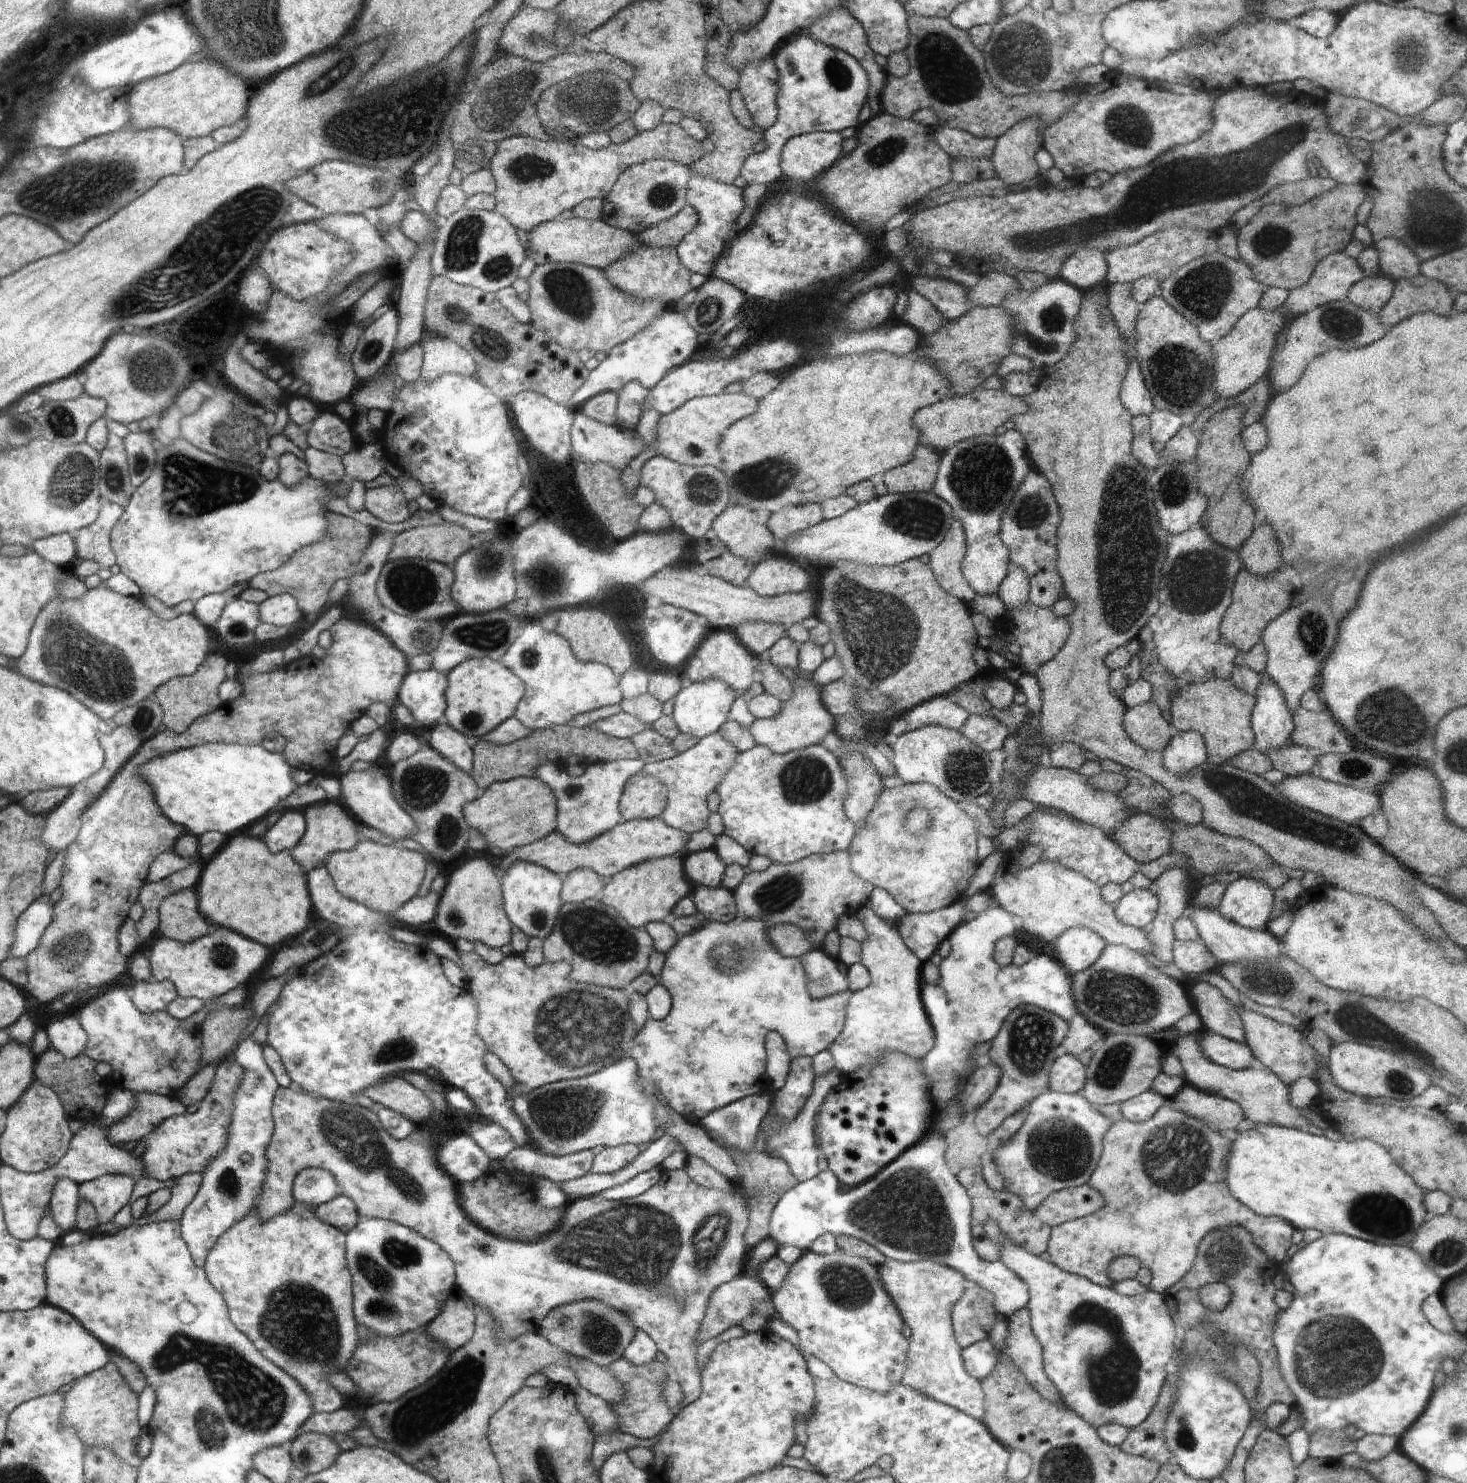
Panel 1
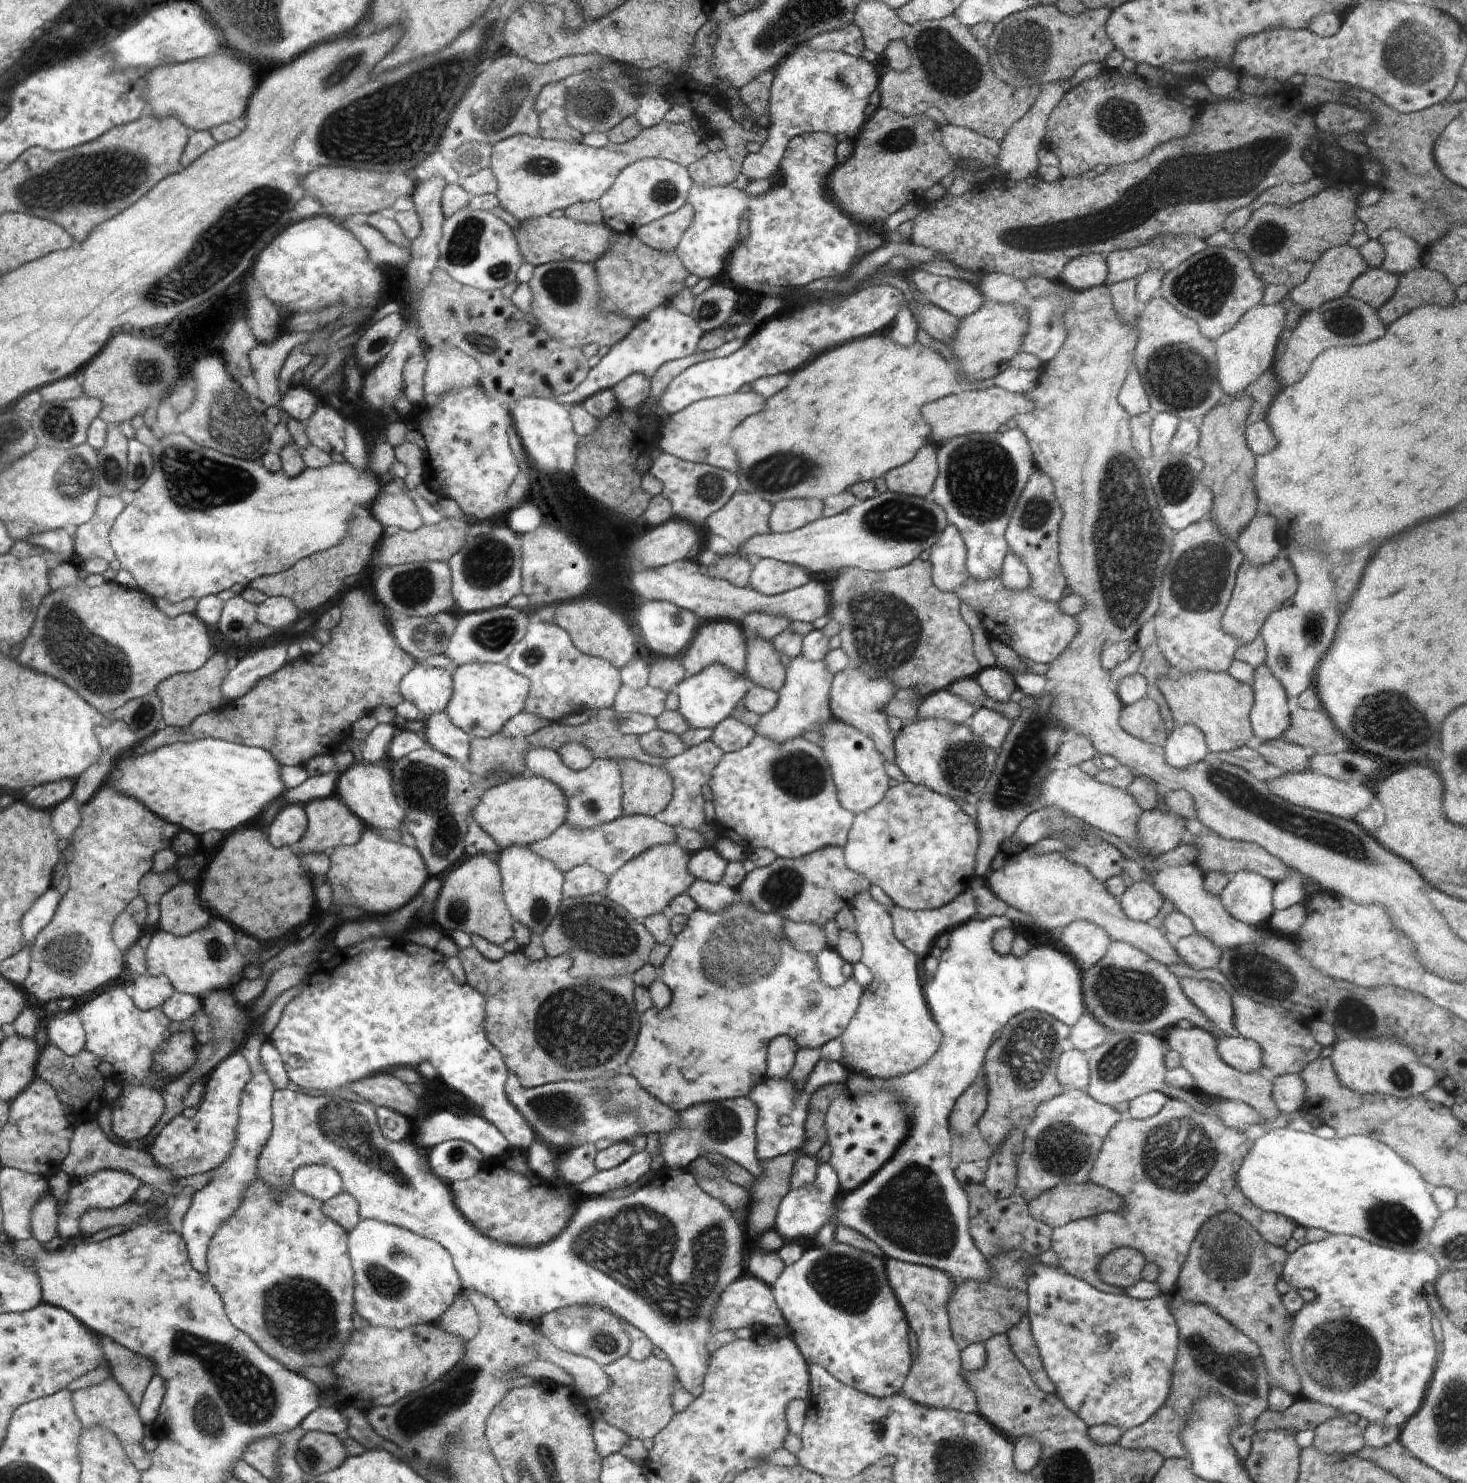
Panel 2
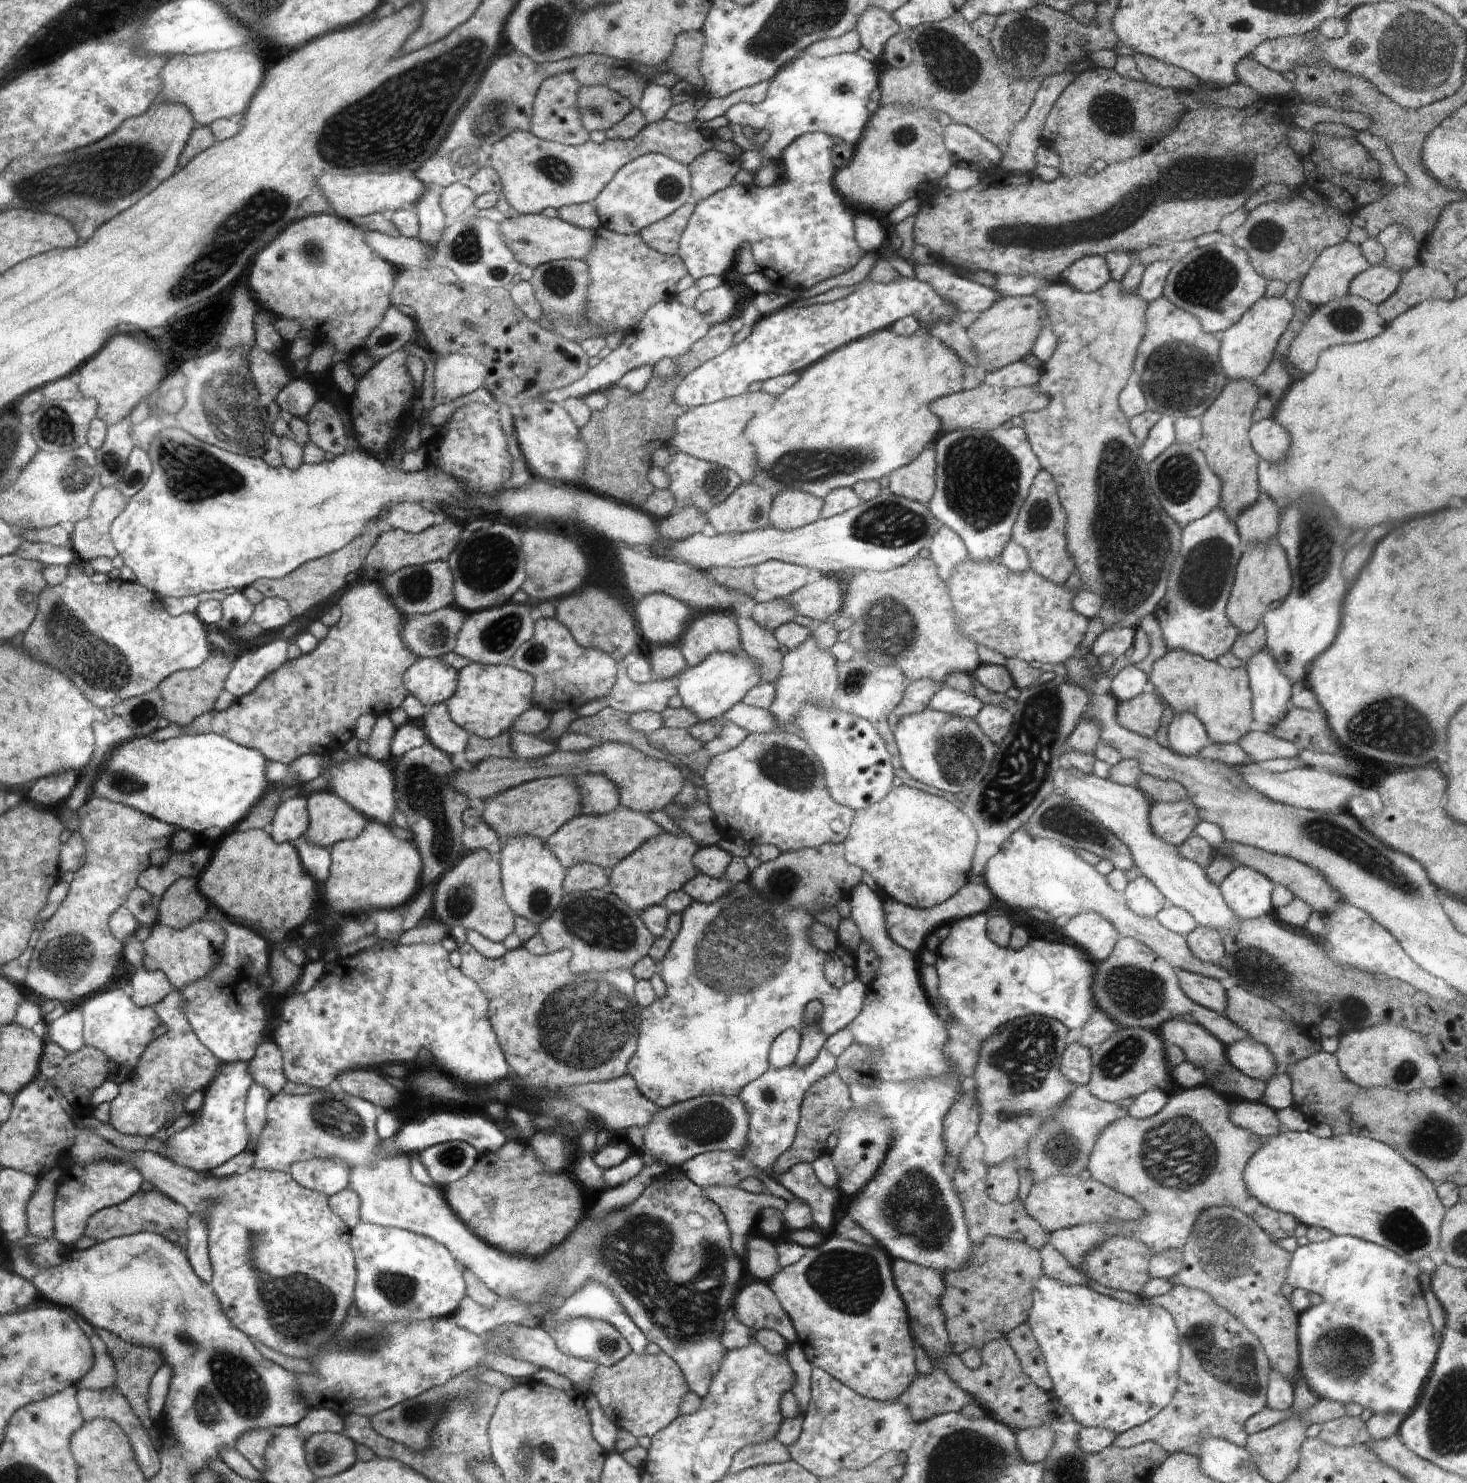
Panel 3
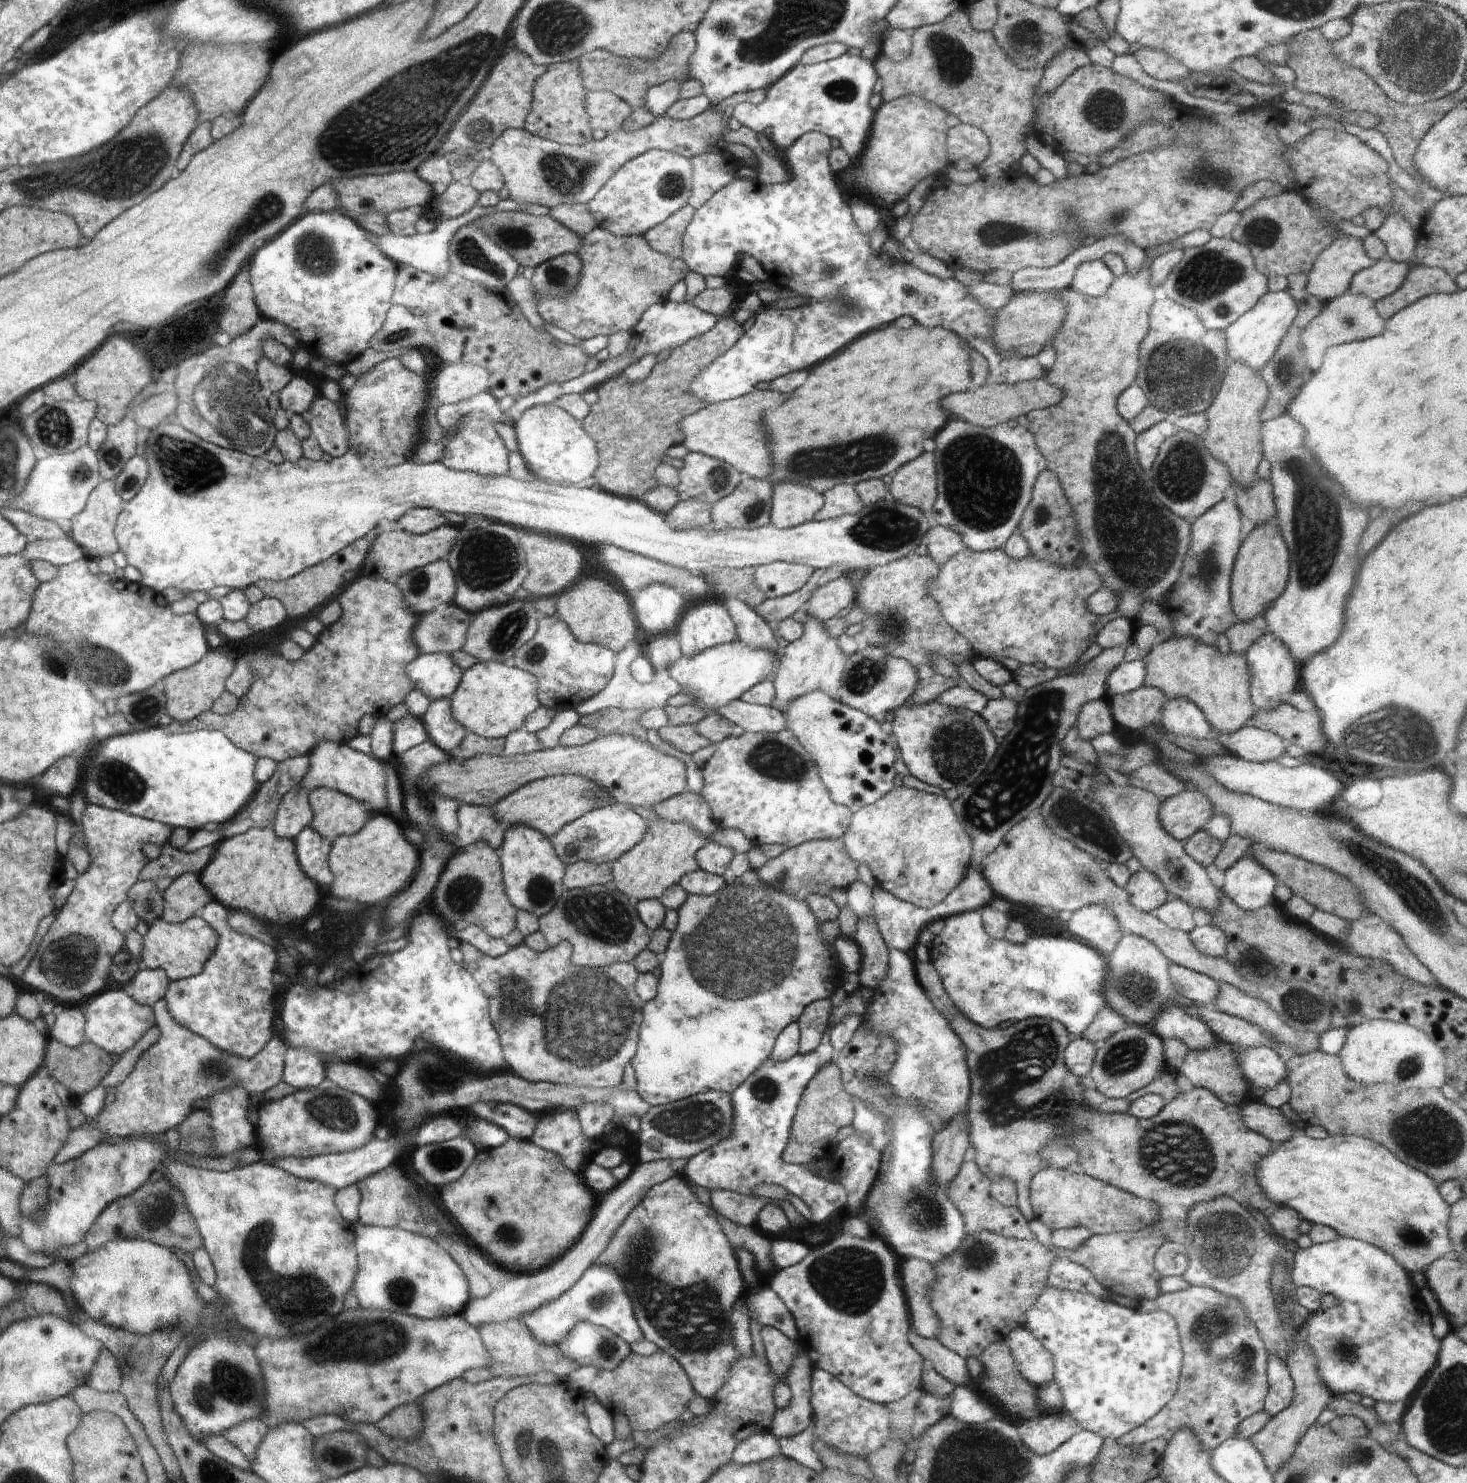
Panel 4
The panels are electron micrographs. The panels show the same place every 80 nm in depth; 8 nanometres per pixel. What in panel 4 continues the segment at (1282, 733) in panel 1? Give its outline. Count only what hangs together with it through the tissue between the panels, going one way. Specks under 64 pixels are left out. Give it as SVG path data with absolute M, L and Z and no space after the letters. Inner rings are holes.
M1267 632L1264 638L1258 638L1258 642L1254 642L1245 653L1245 658L1250 678L1249 696L1257 712L1274 712L1284 704L1286 694L1300 687L1296 684L1300 680L1298 665L1294 664L1282 642L1278 642L1272 634Z

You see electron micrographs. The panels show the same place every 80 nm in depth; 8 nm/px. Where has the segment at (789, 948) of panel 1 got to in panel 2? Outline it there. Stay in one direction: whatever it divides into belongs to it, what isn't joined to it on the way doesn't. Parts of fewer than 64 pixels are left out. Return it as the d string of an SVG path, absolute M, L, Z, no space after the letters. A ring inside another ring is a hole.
M788 921L785 924L785 933L794 941L798 950L817 955L830 949L824 929L819 924Z

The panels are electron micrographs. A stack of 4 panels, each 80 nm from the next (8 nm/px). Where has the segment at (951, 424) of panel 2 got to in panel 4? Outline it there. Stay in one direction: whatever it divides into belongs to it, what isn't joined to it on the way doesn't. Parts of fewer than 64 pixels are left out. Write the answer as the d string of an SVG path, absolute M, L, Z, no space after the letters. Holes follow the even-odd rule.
M1043 377L1040 380L1022 382L1014 386L985 383L980 387L971 387L968 392L946 396L942 400L942 406L946 406L954 418L960 418L974 426L994 428L998 424L1017 419L1031 411L1040 411L1056 406L1060 400L1062 400L1062 390L1058 386L1048 384Z

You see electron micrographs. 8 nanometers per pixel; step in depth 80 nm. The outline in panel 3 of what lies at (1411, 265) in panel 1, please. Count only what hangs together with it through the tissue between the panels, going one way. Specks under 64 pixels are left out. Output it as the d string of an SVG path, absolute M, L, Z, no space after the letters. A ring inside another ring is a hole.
M1388 226L1378 234L1377 240L1385 249L1383 265L1387 268L1404 272L1420 262L1418 257L1421 244L1417 243L1406 228Z

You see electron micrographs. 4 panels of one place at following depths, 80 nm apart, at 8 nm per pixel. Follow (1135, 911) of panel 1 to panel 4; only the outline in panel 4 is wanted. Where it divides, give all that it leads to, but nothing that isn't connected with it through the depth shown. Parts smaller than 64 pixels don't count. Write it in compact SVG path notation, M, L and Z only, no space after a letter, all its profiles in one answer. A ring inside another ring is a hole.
M1141 868L1136 874L1131 874L1125 890L1130 898L1130 904L1142 912L1152 912L1170 897L1162 882L1148 870Z

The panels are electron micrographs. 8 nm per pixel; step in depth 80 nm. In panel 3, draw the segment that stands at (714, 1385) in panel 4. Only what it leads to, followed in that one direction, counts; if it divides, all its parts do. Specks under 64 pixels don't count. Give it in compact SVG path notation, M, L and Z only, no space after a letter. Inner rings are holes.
M327 1088L301 1096L281 1091L272 1097L274 1102L270 1102L270 1126L265 1126L262 1146L256 1148L254 1169L287 1173L296 1162L316 1158L345 1161L351 1167L348 1188L354 1190L361 1200L361 1221L408 1230L441 1243L457 1263L480 1278L497 1297L515 1297L530 1303L538 1301L549 1291L555 1291L557 1295L564 1295L566 1298L590 1279L605 1283L621 1300L633 1322L648 1336L649 1342L657 1344L678 1364L689 1384L689 1391L694 1392L701 1400L709 1394L709 1387L727 1354L727 1349L721 1342L722 1336L732 1310L734 1286L741 1284L745 1267L742 1258L732 1251L731 1233L722 1212L680 1168L669 1167L660 1179L653 1181L642 1192L634 1204L616 1210L606 1218L606 1222L600 1222L600 1226L590 1226L586 1230L578 1228L562 1246L550 1252L540 1266L540 1262L532 1262L530 1258L506 1256L500 1250L496 1252L496 1248L489 1246L484 1239L477 1238L457 1216L450 1216L451 1207L446 1204L440 1190L436 1192L436 1188L424 1186L414 1180L406 1156L376 1156L380 1138L376 1134L377 1107L373 1103L342 1091L333 1093Z

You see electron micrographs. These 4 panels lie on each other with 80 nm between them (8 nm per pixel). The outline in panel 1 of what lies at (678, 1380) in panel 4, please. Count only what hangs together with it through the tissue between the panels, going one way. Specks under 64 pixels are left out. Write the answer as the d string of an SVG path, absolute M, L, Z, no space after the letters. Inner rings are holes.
M625 1356L609 1365L609 1372L612 1373L621 1385L628 1392L628 1397L623 1403L618 1403L616 1408L617 1416L621 1419L621 1430L634 1439L651 1440L658 1438L673 1420L674 1414L663 1394L663 1383L668 1376L664 1372L665 1366L654 1359L651 1363L636 1366Z

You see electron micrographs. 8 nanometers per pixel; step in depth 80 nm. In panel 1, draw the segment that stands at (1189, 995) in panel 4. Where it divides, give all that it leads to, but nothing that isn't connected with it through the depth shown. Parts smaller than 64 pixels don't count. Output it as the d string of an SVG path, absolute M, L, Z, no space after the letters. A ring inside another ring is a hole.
M1206 981L1193 982L1189 994L1194 998L1194 1010L1199 1014L1204 1031L1245 1042L1239 1012L1218 987Z

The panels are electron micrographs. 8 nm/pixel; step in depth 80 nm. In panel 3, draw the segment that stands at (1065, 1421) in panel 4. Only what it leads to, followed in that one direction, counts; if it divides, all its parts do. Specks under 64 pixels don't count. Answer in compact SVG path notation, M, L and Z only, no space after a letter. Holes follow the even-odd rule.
M1047 1425L1021 1429L1016 1434L1019 1454L1030 1463L1044 1462L1055 1442L1055 1433Z

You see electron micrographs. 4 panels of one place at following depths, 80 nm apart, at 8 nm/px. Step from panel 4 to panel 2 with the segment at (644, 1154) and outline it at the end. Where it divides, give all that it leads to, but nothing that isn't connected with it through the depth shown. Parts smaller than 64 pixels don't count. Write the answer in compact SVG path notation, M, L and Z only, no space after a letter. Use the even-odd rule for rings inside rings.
M738 1097L733 1099L706 1101L696 1103L684 1110L676 1111L674 1126L666 1132L656 1133L660 1154L665 1160L667 1168L685 1169L689 1164L702 1155L719 1155L722 1159L740 1165L745 1168L754 1178L754 1180L763 1177L763 1166L756 1158L755 1153L755 1124L757 1119L757 1106L748 1097Z

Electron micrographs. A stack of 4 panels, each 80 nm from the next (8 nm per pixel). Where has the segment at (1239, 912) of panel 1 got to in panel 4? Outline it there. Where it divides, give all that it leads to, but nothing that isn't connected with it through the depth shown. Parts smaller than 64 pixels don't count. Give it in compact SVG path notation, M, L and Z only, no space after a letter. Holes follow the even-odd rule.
M1247 854L1226 870L1221 892L1224 893L1224 896L1228 896L1238 908L1242 908L1244 912L1254 912L1254 910L1264 908L1266 904L1275 903L1273 895L1276 886L1277 880L1270 874L1270 870L1260 866L1252 856Z

